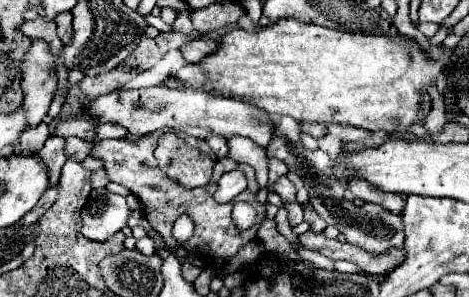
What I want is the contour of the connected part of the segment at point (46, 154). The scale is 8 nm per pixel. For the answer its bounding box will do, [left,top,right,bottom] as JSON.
[39,135,67,187]

